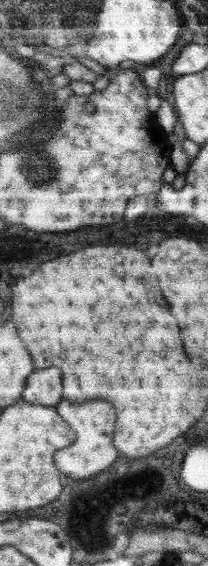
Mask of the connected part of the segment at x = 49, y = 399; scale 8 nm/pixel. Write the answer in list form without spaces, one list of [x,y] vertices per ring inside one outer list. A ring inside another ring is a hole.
[[[51,367],[43,371],[35,371],[29,377],[27,389],[23,388],[21,399],[31,405],[55,407],[61,403],[61,369]]]

